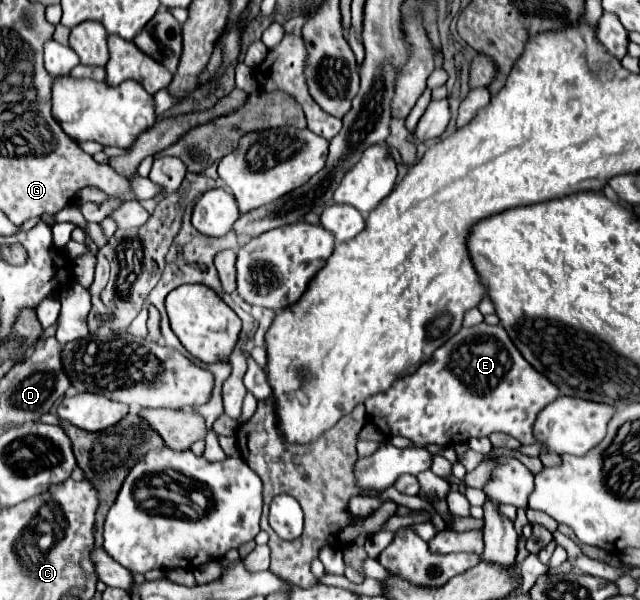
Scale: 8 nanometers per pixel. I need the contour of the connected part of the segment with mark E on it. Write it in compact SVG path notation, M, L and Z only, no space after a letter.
M481 322L473 328L461 328L453 338L447 340L445 346L437 348L433 358L415 374L397 380L387 392L367 398L365 408L367 420L373 422L387 438L405 436L413 440L415 446L455 446L469 438L489 436L491 432L505 432L517 438L521 444L539 444L533 432L537 414L559 396L561 392L555 388L555 384L533 370L533 366L521 356L503 326L489 326Z

